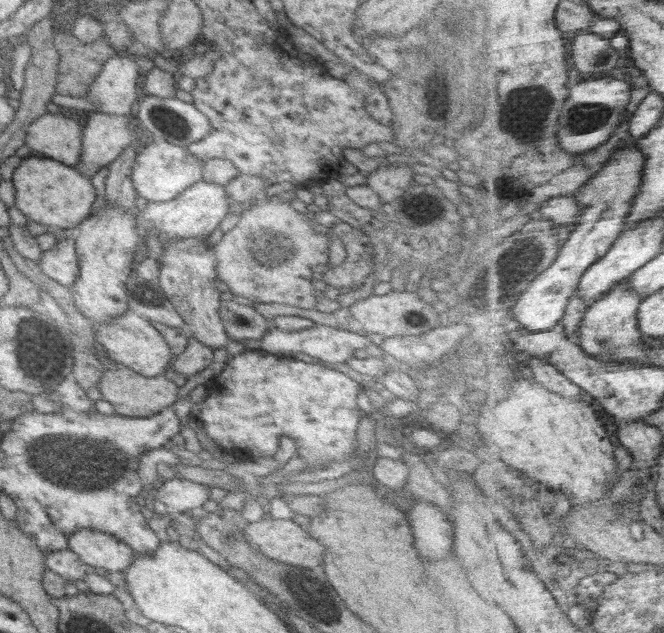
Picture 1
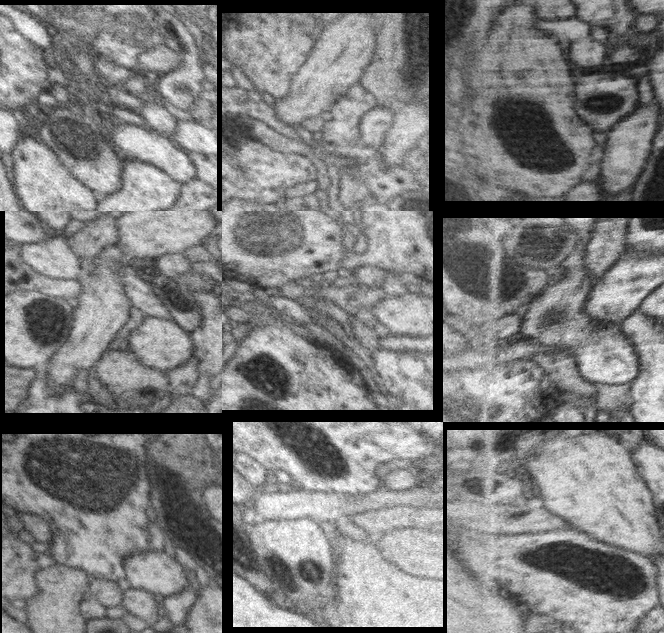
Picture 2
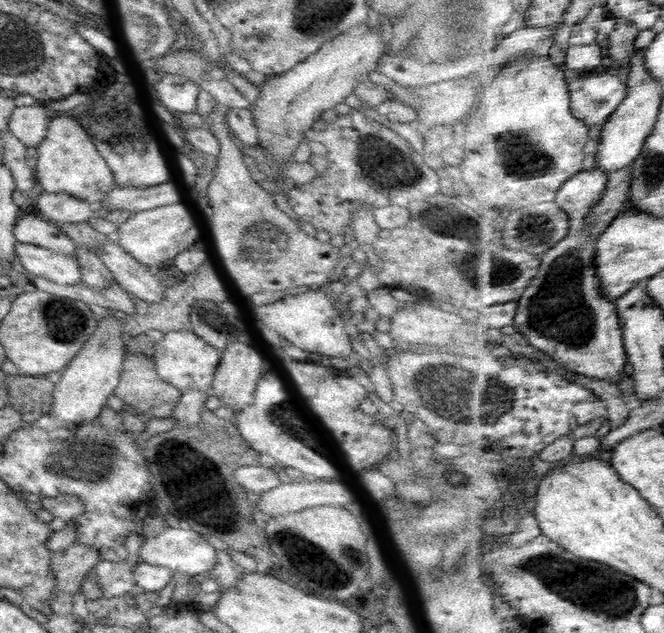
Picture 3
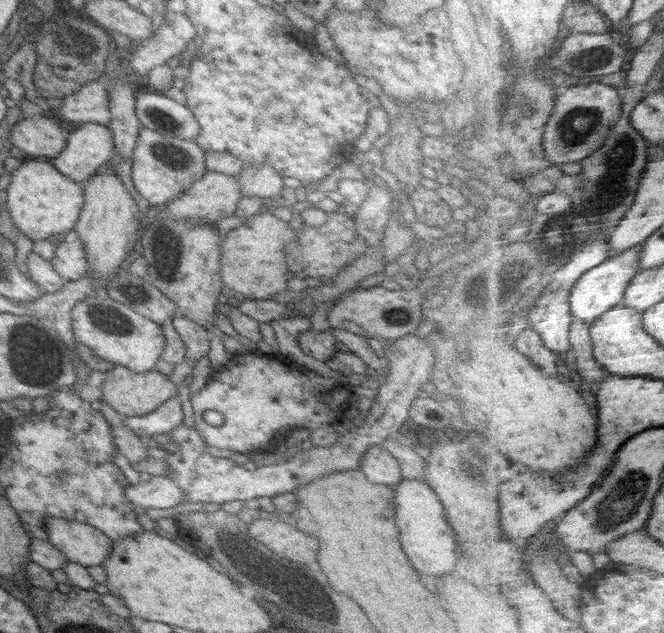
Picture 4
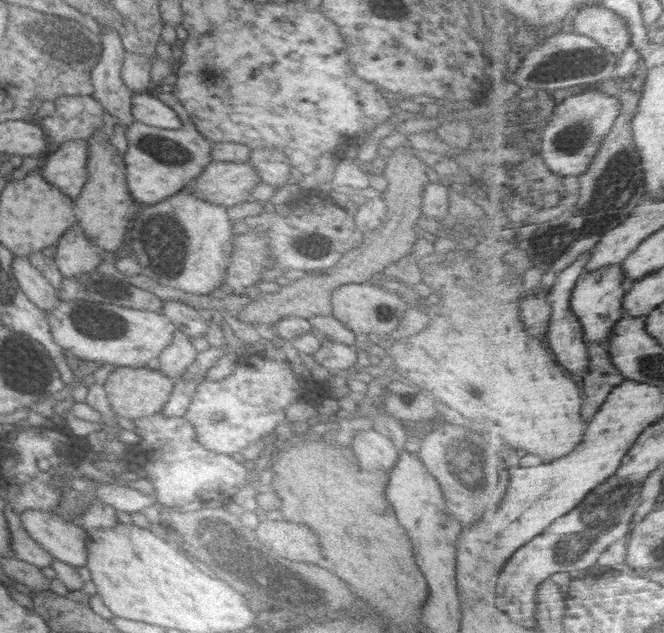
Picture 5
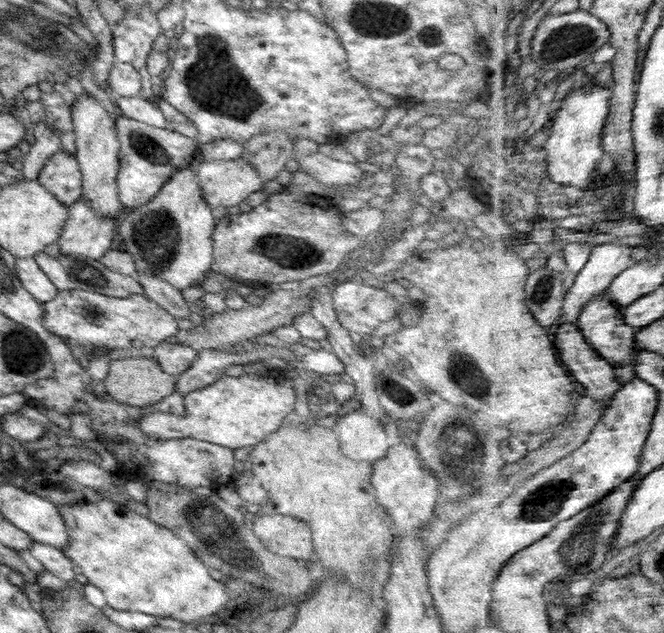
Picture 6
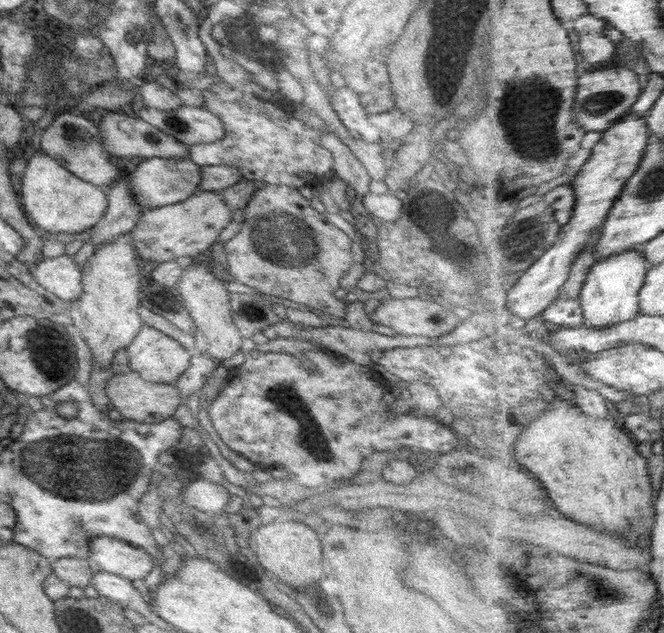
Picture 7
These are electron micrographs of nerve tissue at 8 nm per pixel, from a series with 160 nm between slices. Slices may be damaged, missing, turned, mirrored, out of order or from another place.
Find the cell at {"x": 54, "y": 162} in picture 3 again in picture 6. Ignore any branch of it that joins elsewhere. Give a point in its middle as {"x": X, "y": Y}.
{"x": 25, "y": 217}

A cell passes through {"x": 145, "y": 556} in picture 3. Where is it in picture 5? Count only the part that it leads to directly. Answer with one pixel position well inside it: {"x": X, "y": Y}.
{"x": 65, "y": 543}

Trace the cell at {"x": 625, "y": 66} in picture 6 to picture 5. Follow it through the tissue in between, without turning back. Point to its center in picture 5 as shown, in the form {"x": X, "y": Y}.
{"x": 607, "y": 28}

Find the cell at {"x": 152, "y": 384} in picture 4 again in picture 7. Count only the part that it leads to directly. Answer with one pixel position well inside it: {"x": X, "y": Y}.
{"x": 136, "y": 401}

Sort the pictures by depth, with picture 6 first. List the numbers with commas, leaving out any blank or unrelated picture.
6, 5, 4, 1, 7, 2, 3

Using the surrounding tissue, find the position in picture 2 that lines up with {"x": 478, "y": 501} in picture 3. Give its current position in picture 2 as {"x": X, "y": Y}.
{"x": 491, "y": 500}

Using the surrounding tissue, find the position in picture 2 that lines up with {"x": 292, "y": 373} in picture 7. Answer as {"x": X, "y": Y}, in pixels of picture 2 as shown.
{"x": 276, "y": 362}

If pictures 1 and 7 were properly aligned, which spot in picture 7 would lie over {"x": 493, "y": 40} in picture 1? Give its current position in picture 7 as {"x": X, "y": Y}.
{"x": 496, "y": 30}

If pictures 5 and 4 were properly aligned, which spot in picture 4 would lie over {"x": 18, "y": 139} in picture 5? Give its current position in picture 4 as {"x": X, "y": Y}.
{"x": 19, "y": 135}

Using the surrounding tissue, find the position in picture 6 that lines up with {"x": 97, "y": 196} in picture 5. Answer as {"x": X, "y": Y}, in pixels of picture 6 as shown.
{"x": 96, "y": 194}

